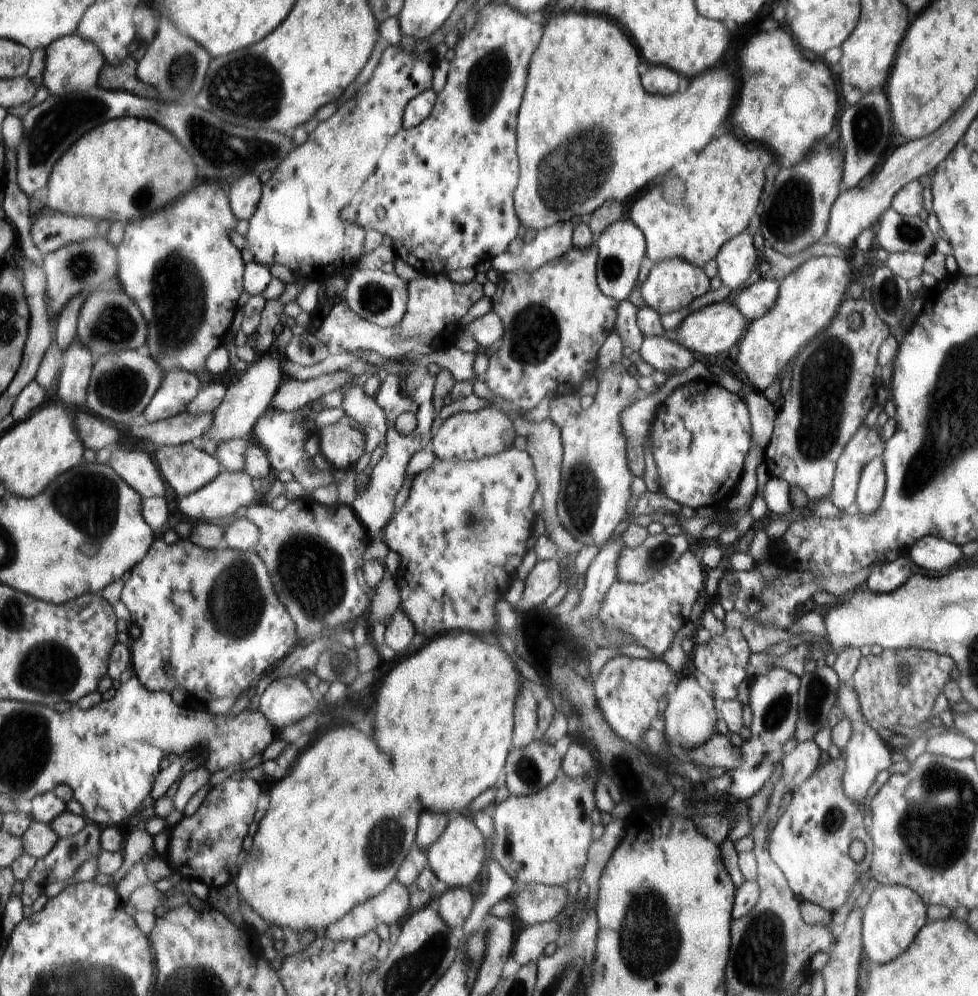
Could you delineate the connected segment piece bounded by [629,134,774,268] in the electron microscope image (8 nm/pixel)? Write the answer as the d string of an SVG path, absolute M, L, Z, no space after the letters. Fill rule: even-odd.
M732 134L714 138L696 162L674 168L666 182L642 191L630 210L630 221L642 232L648 244L647 257L654 263L682 258L696 267L715 260L726 244L745 233L754 216L766 181L765 170L774 162L766 146L742 142ZM664 190L674 190L672 200L666 200Z

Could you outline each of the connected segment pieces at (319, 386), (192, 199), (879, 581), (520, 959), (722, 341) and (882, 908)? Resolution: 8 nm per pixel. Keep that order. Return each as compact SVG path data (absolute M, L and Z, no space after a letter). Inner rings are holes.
M348 372L320 374L317 378L305 382L285 378L272 398L271 407L284 413L300 411L306 404L342 388L342 384L352 378L352 374Z
M204 180L182 201L174 202L174 206L166 206L165 210L130 221L125 226L122 243L117 247L117 278L122 282L123 291L138 304L145 316L149 330L144 351L160 364L164 373L178 368L193 373L204 371L210 352L222 344L234 320L234 312L240 309L238 296L244 290L244 262L240 248L230 242L226 232L238 226L239 220L232 212L223 182Z
M897 557L895 560L879 561L866 578L865 588L872 592L892 592L906 583L911 576L911 558Z
M557 919L538 923L534 925L526 925L524 930L515 940L512 946L511 956L520 967L536 963L543 955L544 948L558 940L560 934L560 921Z
M731 297L723 302L709 304L696 312L692 311L676 331L668 331L665 337L680 342L687 350L698 352L702 356L716 356L730 350L742 338L744 328L747 328L745 315L738 310Z
M880 885L862 910L862 950L864 959L886 964L898 958L914 940L918 930L927 922L926 906L922 898L906 886Z

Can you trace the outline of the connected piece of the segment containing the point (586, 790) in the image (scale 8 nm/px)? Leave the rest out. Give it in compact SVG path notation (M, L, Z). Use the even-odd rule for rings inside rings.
M558 776L550 786L546 786L540 792L532 794L532 796L514 796L502 795L502 797L494 804L493 809L490 810L492 821L494 822L494 834L492 834L492 846L490 846L490 856L502 866L507 878L514 881L517 885L520 883L537 883L546 886L558 886L558 888L566 888L566 884L574 878L580 880L582 868L586 864L586 852L588 846L592 842L592 820L590 814L594 810L594 781L590 777L586 778L570 778L568 776Z

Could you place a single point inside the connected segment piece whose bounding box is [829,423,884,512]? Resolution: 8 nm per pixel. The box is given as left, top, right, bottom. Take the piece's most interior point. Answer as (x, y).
(866, 444)

